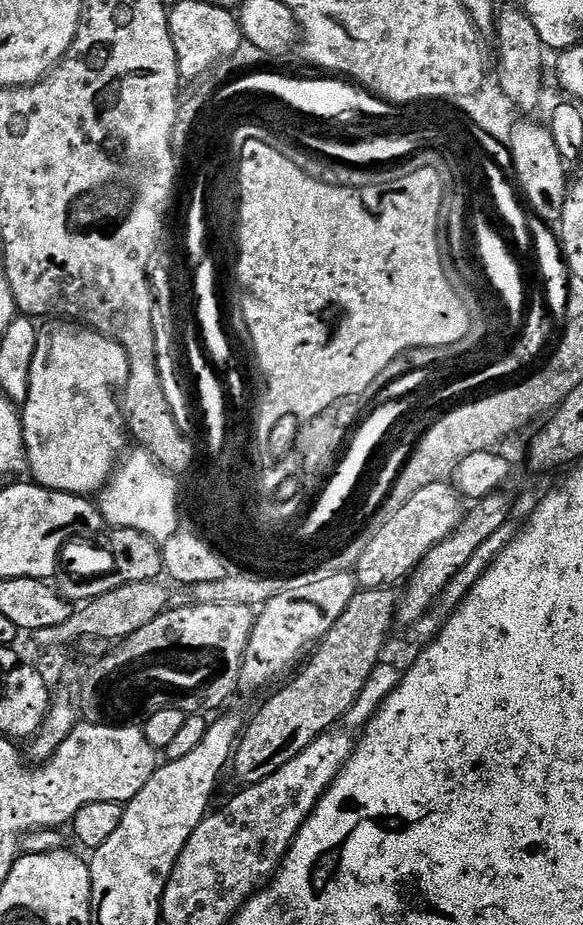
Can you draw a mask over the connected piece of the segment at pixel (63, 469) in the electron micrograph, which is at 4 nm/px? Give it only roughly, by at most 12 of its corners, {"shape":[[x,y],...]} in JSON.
{"shape":[[82,323],[36,333],[27,471],[96,494],[125,451],[127,352]]}

